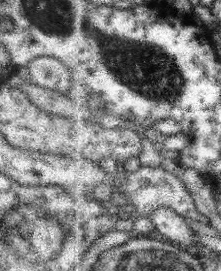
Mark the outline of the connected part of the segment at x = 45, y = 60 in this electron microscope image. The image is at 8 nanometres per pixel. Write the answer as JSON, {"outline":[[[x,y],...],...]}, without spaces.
{"outline":[[[35,57],[26,66],[31,83],[61,94],[69,94],[70,76],[65,64],[51,57]]]}

